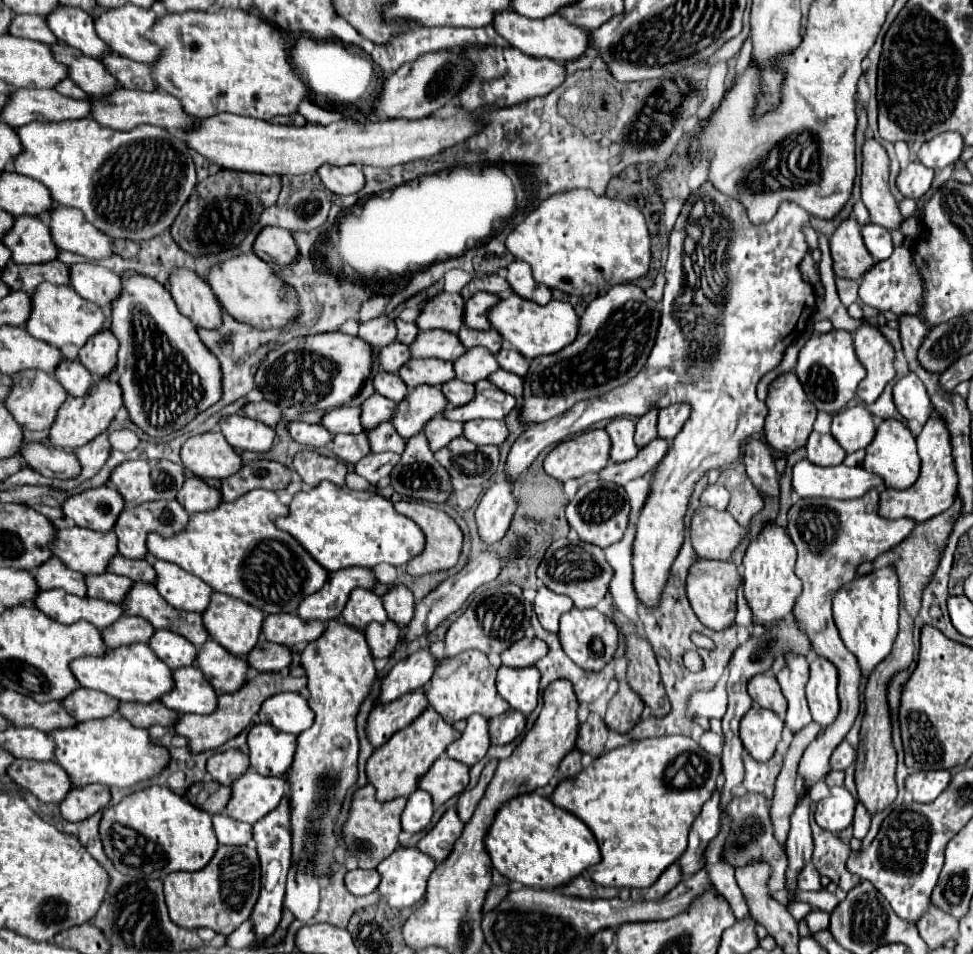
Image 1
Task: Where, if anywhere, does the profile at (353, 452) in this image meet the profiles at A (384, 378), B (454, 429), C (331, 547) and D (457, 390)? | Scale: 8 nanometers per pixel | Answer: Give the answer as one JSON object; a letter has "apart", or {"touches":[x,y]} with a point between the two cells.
{"A":"apart","B":"apart","C":"apart","D":"apart"}

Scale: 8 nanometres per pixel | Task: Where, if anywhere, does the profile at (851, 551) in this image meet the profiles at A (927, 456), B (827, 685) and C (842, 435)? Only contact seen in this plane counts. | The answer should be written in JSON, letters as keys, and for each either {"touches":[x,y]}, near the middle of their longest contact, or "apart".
{"A":{"touches":[891,518]},"B":{"touches":[836,688]},"C":"apart"}

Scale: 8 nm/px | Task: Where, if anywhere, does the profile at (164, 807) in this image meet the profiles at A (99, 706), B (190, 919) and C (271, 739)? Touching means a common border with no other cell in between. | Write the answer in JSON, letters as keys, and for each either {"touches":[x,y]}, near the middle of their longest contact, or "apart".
{"A":"apart","B":{"touches":[194,871]},"C":"apart"}

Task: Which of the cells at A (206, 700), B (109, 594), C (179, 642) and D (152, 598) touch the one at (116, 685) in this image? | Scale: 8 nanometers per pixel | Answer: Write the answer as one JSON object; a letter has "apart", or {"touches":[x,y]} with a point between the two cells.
{"A":{"touches":[173,687]},"B":"apart","C":{"touches":[159,657]},"D":"apart"}

